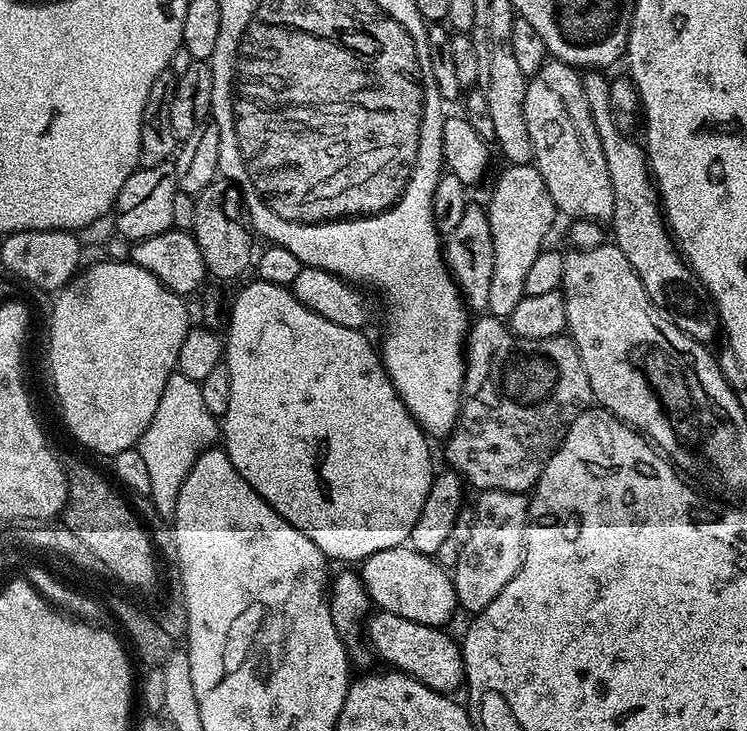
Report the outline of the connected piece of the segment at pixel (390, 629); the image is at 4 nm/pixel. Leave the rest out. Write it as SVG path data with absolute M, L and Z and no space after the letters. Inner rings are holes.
M373 611L366 620L366 636L373 648L397 672L405 672L418 682L430 686L435 692L456 694L465 683L464 654L459 643L447 636L444 628L426 626L422 622L410 622L410 618L398 618L398 614Z

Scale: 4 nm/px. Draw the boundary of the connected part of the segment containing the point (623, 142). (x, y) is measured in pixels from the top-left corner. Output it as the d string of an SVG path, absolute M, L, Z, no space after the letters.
M588 70L583 73L586 106L590 106L590 118L598 138L602 142L602 154L606 157L606 170L610 170L610 186L614 190L614 214L610 227L614 242L626 254L630 266L638 274L646 294L683 332L701 342L717 339L718 328L716 309L712 297L708 295L696 273L688 266L688 261L680 255L676 241L665 221L660 206L660 194L656 190L651 172L648 171L648 157L641 145L627 140L620 133L621 125L612 115L610 106L610 86L612 80L603 71Z

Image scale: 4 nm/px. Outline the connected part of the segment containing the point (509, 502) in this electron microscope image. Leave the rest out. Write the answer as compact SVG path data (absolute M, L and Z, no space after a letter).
M483 490L474 503L474 526L470 538L459 545L460 557L456 560L456 569L450 575L456 591L456 602L468 614L486 610L498 594L502 594L506 582L518 574L524 557L524 535L528 525L529 497L522 492L510 490Z

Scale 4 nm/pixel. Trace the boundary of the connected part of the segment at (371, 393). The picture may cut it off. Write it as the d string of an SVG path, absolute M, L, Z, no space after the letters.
M252 278L252 281L237 294L236 301L232 304L232 313L228 316L228 336L226 332L223 363L228 365L228 373L230 374L230 406L226 410L226 414L222 417L222 447L228 453L230 462L234 462L234 470L238 470L238 474L242 474L242 478L246 478L246 482L250 482L250 486L254 486L254 490L258 490L261 498L278 515L286 518L286 522L290 522L290 526L302 530L302 534L306 534L306 538L310 538L310 542L314 542L314 546L318 546L318 550L322 550L322 554L332 562L336 562L336 560L356 560L355 562L363 562L366 558L370 558L370 554L378 554L380 550L390 550L391 548L399 548L407 545L412 538L414 522L418 522L418 514L422 514L422 505L426 502L426 494L430 494L430 486L434 479L434 471L432 472L432 452L428 449L428 443L430 443L429 437L426 435L424 429L421 428L419 422L412 417L410 410L404 405L400 395L394 390L394 386L388 377L388 372L384 369L384 362L380 359L377 345L375 343L371 344L363 336L364 334L358 328L338 326L338 322L326 322L326 318L322 318L322 314L314 314L310 310L306 310L306 306L302 306L302 302L298 302L294 298L291 287L275 284L274 282L266 282L259 278Z

